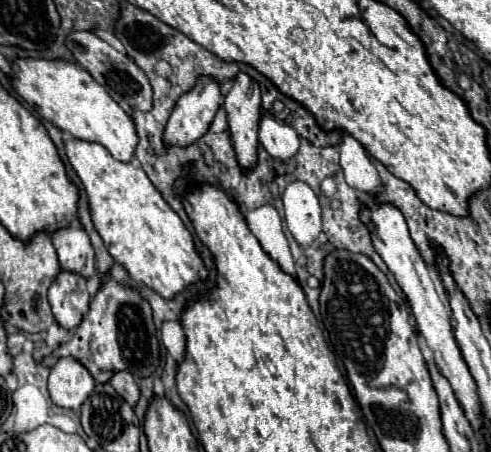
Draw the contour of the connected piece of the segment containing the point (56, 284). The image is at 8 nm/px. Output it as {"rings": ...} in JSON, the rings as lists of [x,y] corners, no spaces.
{"rings":[[[61,269],[49,287],[49,303],[55,321],[67,331],[75,329],[89,311],[89,301],[91,297],[85,289],[85,279],[79,273]]]}

